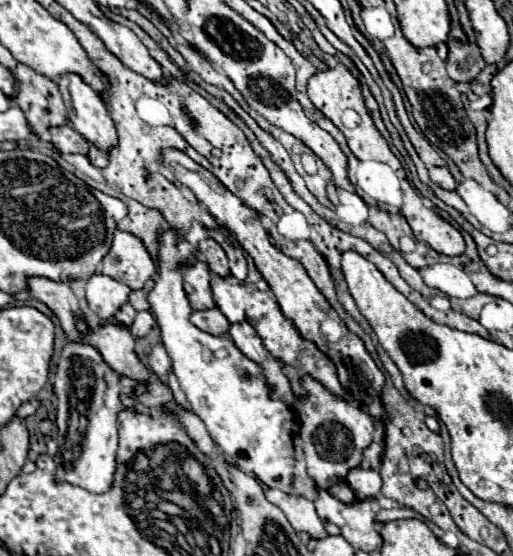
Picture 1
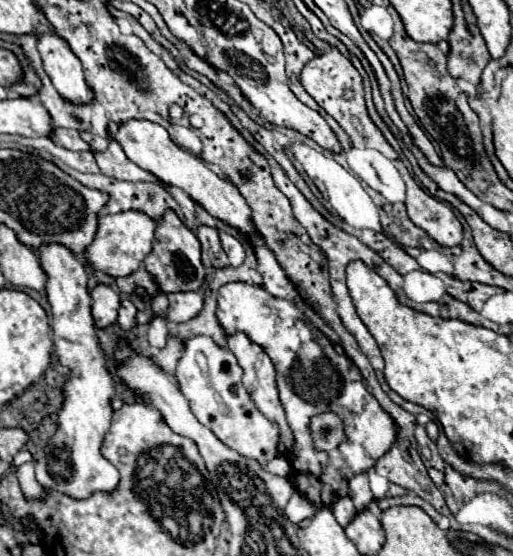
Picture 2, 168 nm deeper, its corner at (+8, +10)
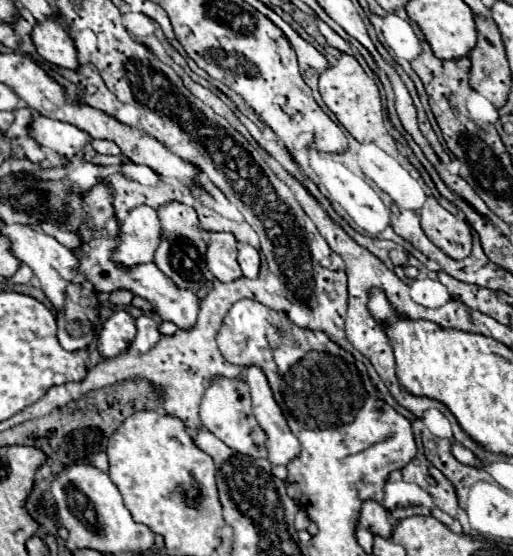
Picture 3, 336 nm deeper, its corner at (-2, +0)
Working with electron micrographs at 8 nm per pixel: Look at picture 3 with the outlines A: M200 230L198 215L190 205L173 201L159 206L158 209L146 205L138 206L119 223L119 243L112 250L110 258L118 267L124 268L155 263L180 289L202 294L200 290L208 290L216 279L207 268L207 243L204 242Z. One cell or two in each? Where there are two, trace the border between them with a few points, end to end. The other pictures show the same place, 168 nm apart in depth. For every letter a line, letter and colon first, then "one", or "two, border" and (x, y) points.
A: two, border (157, 209), (156, 212), (161, 230), (160, 241), (154, 252), (154, 262)

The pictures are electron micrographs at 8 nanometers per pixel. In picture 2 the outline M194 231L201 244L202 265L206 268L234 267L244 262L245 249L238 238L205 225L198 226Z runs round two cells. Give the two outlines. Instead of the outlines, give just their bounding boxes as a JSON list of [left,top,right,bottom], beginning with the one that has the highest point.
[[194,225,230,269],[219,231,245,267]]

